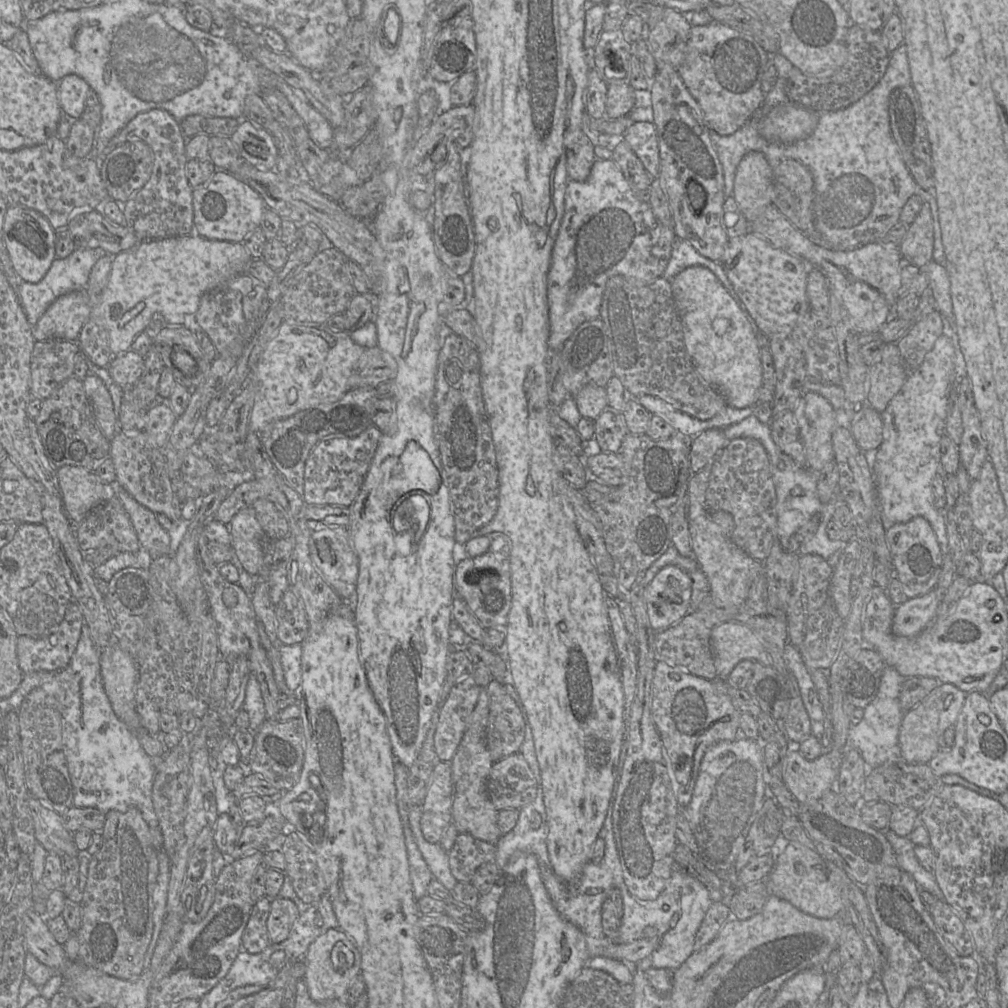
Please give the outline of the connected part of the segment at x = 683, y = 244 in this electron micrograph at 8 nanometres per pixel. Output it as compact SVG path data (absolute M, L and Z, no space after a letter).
M676 238L672 245L669 262L663 272L662 277L671 281L681 271L691 266L702 266L713 272L735 300L737 305L741 308L742 312L750 322L756 336L763 333L763 331L756 324L756 321L748 312L742 300L734 291L734 288L729 281L722 264L702 256L691 246L689 242Z

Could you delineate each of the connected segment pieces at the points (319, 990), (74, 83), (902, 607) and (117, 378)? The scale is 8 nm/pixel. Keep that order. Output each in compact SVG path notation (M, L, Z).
M339 928L328 929L309 946L305 956L306 983L309 996L316 1002L343 999L353 980L361 973L361 955L351 938Z
M76 74L64 76L57 83L58 99L63 114L80 118L84 112L89 84Z
M931 589L924 595L907 599L895 608L892 632L913 637L934 621L938 605L946 589Z
M129 349L115 356L107 367L113 381L122 389L133 388L144 369L144 358L136 351Z

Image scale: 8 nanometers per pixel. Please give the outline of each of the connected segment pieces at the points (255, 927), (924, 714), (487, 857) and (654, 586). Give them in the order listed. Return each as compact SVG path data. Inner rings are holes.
M267 896L260 898L254 903L242 934L241 949L256 954L262 952L271 944L267 931L270 905L271 899Z
M940 683L918 705L905 712L901 721L898 736L901 754L905 762L909 764L927 764L932 759L932 757L940 750L939 737L947 728L954 726L963 707L966 694L966 692L953 684Z
M459 833L448 857L454 878L458 882L471 883L478 867L484 863L495 863L496 845L467 833Z
M674 565L663 567L644 588L644 600L653 631L676 624L689 612L692 580Z

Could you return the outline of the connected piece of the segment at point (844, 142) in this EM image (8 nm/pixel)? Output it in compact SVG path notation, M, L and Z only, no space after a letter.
M900 44L891 52L884 75L869 92L846 108L819 113L813 133L806 139L791 144L768 141L757 129L760 115L766 114L777 105L789 102L785 94L785 82L793 65L780 53L770 57L777 70L777 80L772 90L764 96L759 110L731 135L722 136L714 131L709 134L722 166L725 197L732 197L737 166L748 152L763 153L772 169L784 159L797 160L809 169L813 177L813 218L816 230L830 244L831 250L847 251L881 241L900 221L900 214L907 200L917 195L930 205L934 232L933 261L945 265L935 196L932 191L927 191L916 183L900 156L890 129L889 96L894 89L911 85L905 44Z

